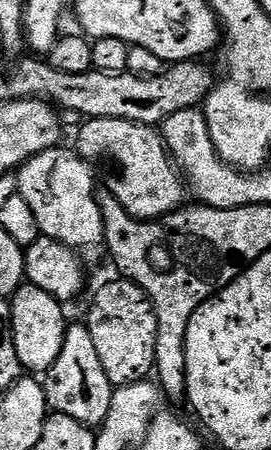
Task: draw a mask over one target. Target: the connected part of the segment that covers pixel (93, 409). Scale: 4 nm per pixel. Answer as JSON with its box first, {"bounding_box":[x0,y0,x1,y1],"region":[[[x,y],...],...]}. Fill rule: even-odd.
{"bounding_box":[41,323,115,426],"region":[[[72,323],[65,334],[65,346],[53,362],[53,366],[41,380],[51,412],[60,412],[77,422],[88,426],[101,426],[109,414],[109,402],[115,388],[101,367],[101,358],[97,358],[97,349],[93,347],[93,334],[89,334],[86,323]]]}

